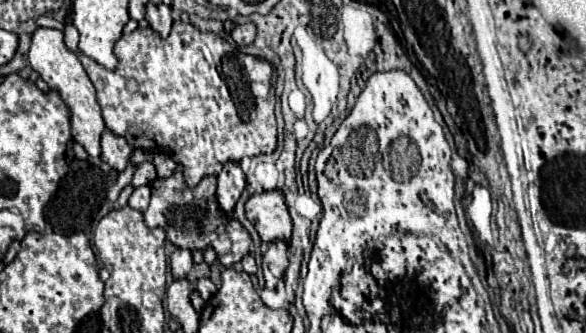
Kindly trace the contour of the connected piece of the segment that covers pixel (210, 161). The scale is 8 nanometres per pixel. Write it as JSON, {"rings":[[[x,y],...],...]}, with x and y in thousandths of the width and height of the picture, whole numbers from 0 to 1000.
{"rings":[[[305,63],[285,117],[275,117],[258,81],[206,105],[196,135],[203,201],[183,213],[131,147],[135,99],[125,75],[111,75],[108,99],[111,135],[131,159],[166,267],[183,387],[213,411],[227,447],[285,459],[316,502],[323,562],[333,562],[350,526],[374,526],[387,483],[469,453],[469,273],[459,183],[418,165],[374,105],[343,99],[326,69]]]}

